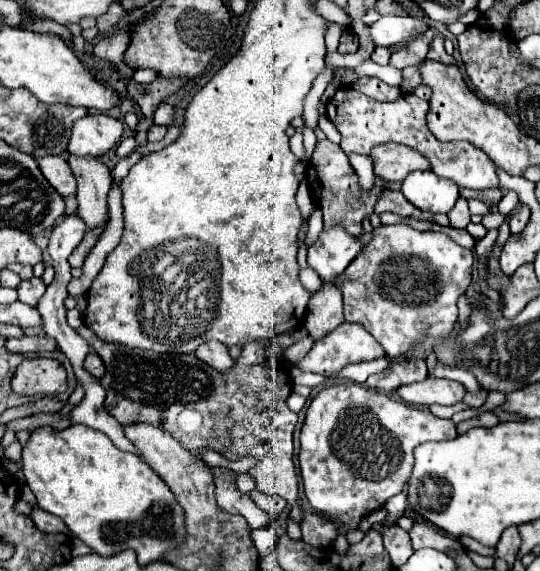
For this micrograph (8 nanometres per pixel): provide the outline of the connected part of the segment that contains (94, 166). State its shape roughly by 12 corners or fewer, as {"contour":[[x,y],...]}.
{"contour":[[73,159],[77,217],[105,229],[111,171],[99,159]]}

